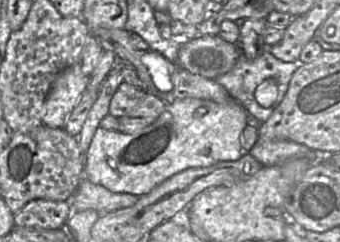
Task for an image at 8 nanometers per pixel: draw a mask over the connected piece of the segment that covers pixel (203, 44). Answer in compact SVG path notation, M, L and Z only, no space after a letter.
M203 35L181 45L177 65L192 74L216 80L233 68L240 55L238 43L231 44L215 35Z

